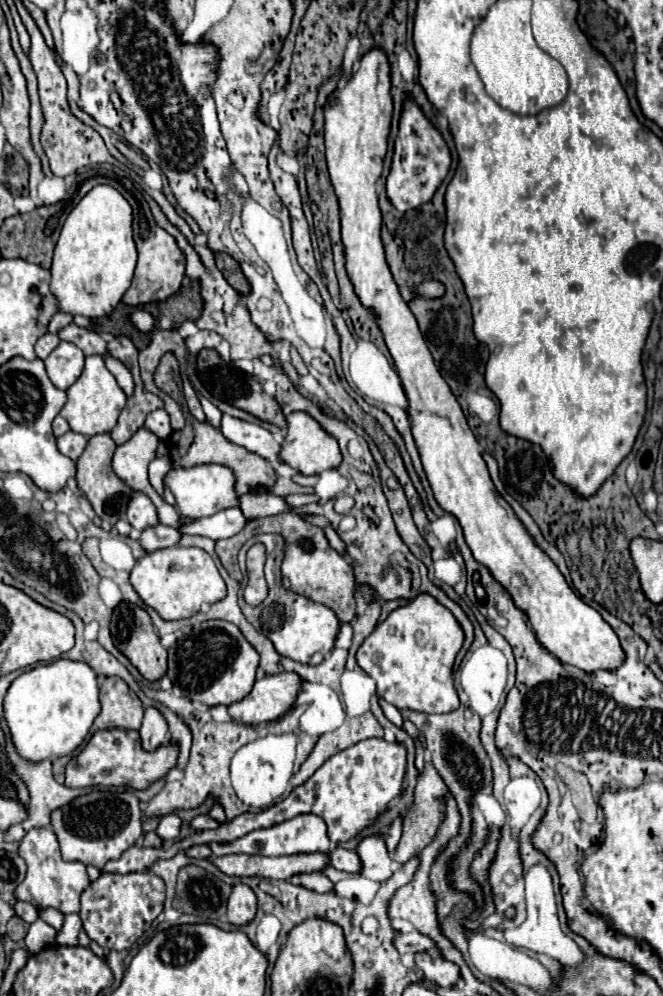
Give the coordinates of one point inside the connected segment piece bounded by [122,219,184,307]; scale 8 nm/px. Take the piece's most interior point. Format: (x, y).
(160, 269)

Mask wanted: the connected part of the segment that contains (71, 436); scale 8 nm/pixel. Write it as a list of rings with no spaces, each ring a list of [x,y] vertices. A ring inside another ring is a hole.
[[[68,431],[68,433],[64,433],[64,437],[58,437],[56,445],[58,445],[58,451],[60,451],[62,455],[70,457],[72,461],[76,461],[76,459],[82,455],[82,451],[84,451],[86,441],[88,441],[88,439],[86,439],[84,435],[74,433],[74,431]]]

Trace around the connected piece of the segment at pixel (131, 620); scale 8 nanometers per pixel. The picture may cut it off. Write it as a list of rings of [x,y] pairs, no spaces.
[[[124,603],[124,605],[116,607],[116,611],[112,613],[112,621],[110,621],[110,633],[112,633],[112,641],[114,641],[116,649],[130,659],[130,663],[142,673],[142,677],[146,681],[158,681],[164,677],[166,649],[162,647],[158,633],[154,631],[152,621],[144,609],[140,609],[138,605],[132,605],[132,603]]]

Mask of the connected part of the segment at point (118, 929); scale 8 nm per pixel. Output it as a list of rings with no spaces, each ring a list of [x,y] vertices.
[[[104,873],[82,893],[80,917],[84,923],[84,931],[100,947],[114,951],[128,949],[146,929],[150,929],[152,921],[162,913],[164,893],[164,881],[154,873]]]

